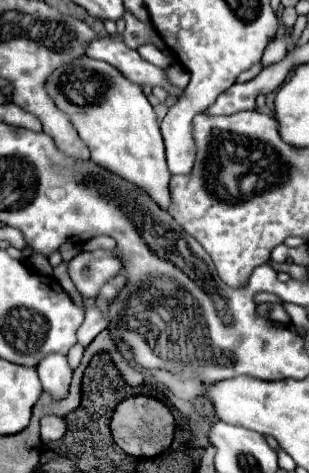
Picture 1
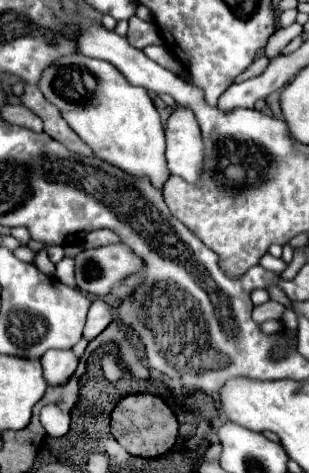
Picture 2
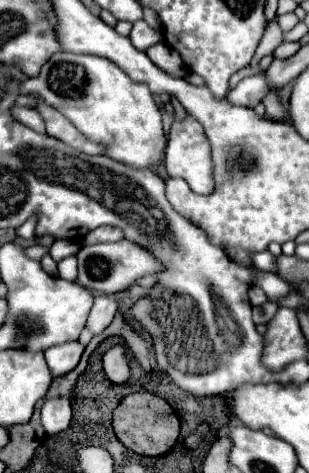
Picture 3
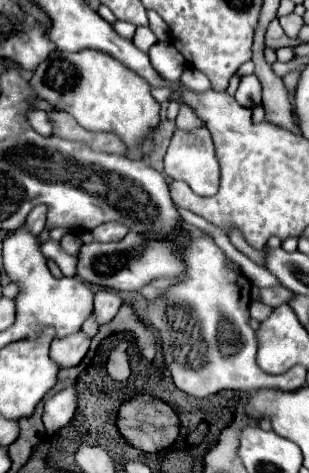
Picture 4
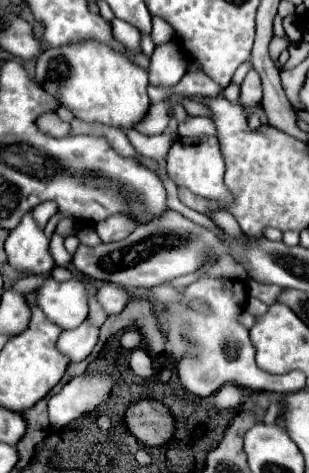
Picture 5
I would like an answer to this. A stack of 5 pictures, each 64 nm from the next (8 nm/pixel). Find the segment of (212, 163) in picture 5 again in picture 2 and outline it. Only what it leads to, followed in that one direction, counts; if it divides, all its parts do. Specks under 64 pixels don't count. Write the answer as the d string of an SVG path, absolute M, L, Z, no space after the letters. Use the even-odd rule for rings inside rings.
M176 106L166 122L166 160L170 174L196 184L200 178L200 160L204 144L194 112L188 106Z

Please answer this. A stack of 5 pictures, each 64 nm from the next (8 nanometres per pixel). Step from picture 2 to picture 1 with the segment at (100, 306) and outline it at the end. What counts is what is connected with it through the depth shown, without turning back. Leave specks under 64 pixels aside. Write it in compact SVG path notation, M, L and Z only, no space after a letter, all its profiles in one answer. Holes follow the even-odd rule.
M92 306L92 308L86 310L84 322L82 322L82 326L78 328L76 338L78 338L78 342L86 348L86 346L92 344L92 340L94 340L106 326L108 326L108 318L106 318L96 306Z

